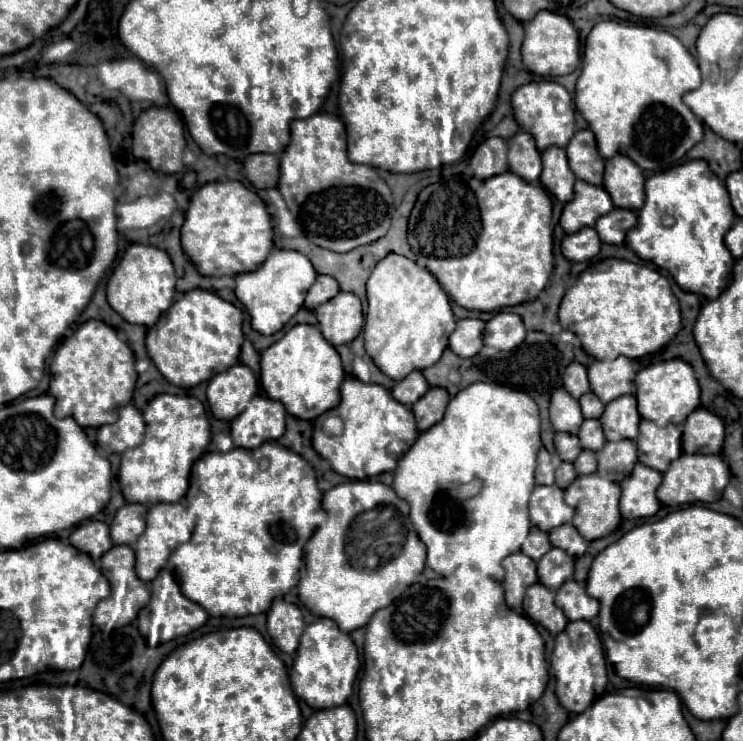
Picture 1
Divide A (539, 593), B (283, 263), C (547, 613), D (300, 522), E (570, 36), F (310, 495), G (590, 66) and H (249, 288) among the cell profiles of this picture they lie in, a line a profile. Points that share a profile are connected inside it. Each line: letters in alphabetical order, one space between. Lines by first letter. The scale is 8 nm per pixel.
A C
B H
D F
E
G

